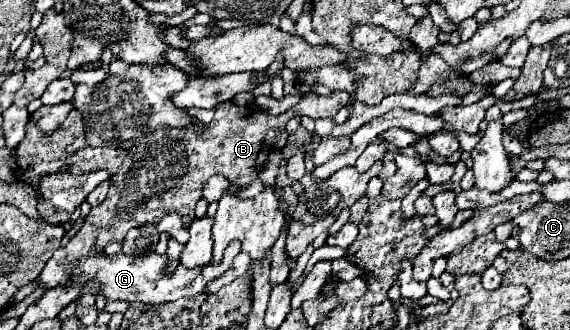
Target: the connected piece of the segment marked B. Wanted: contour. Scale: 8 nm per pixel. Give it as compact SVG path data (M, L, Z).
M332 91L330 95L308 95L288 113L278 117L252 105L240 107L236 103L220 103L216 107L212 123L208 123L204 129L188 125L182 129L162 127L152 131L128 151L126 163L122 163L120 171L112 175L112 185L102 205L92 207L90 215L84 221L84 227L44 265L42 275L38 275L40 287L52 289L65 284L74 261L86 255L90 247L104 249L114 239L122 241L132 227L140 227L146 223L156 225L160 223L164 213L180 213L186 225L190 225L194 219L194 205L202 197L202 187L208 177L224 173L224 177L234 185L250 185L262 171L272 151L272 141L276 133L286 127L292 115L298 113L312 119L332 119L348 101L350 93L346 91Z

